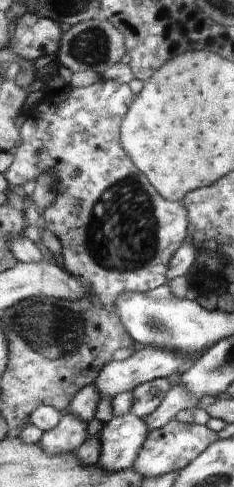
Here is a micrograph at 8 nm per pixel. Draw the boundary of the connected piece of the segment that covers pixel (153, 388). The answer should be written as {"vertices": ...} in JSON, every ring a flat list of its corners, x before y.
{"vertices":[[169,378,152,379,147,383,142,383,139,387,135,387,132,391,133,403,131,412,133,412,133,415,145,418,150,413,153,413,172,388,169,381]]}

